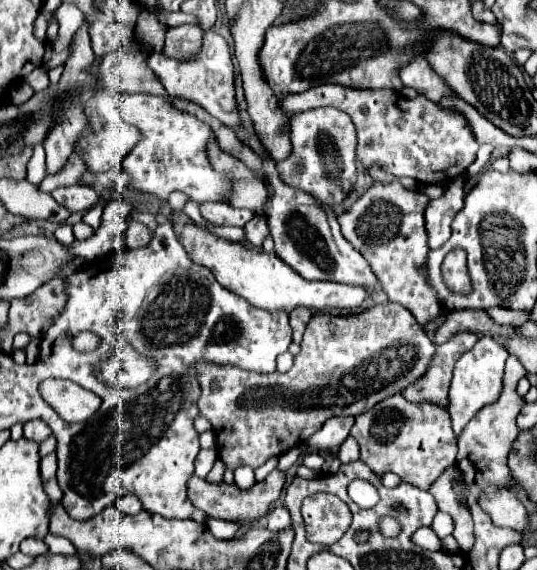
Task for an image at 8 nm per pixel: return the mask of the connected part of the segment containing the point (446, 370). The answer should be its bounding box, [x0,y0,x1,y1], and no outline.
[402,333,480,405]

